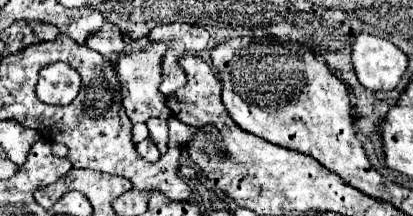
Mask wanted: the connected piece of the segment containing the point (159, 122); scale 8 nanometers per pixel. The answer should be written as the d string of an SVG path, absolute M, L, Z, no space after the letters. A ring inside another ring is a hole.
M148 119L146 121L148 125L148 131L150 131L150 137L156 139L156 145L160 147L160 153L164 155L164 151L168 149L168 123L164 119Z

